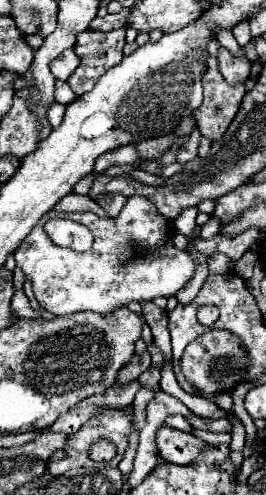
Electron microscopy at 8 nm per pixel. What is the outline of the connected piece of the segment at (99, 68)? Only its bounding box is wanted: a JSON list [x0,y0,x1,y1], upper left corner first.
[67,29,125,97]

